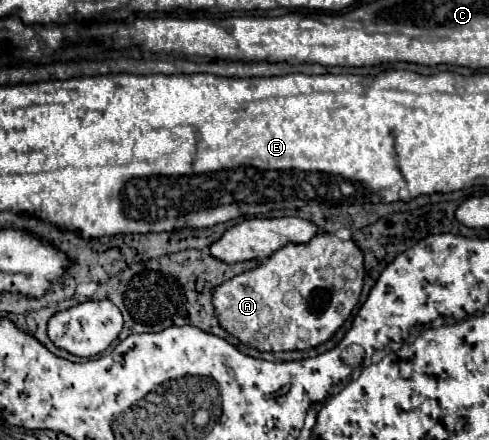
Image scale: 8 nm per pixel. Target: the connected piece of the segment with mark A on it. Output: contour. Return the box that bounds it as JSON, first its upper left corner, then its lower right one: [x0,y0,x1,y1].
[213,234,363,352]

